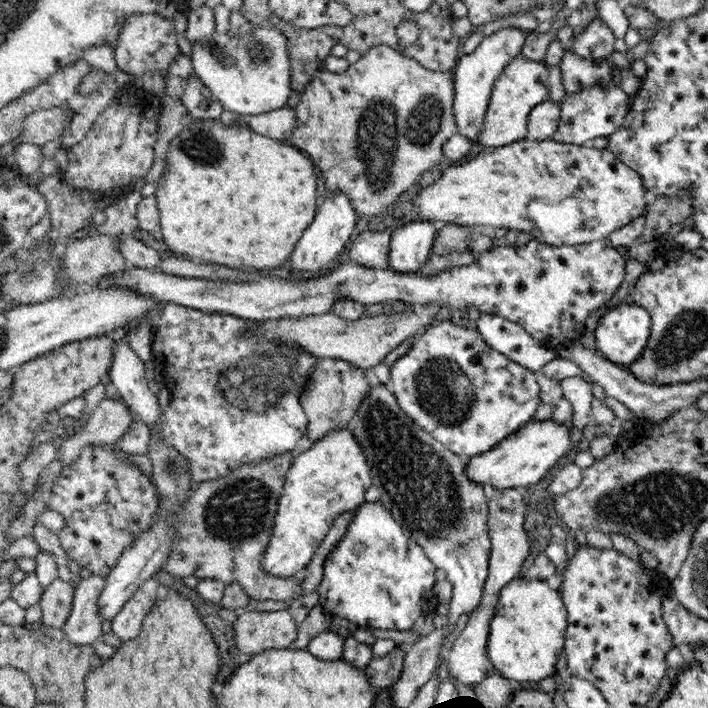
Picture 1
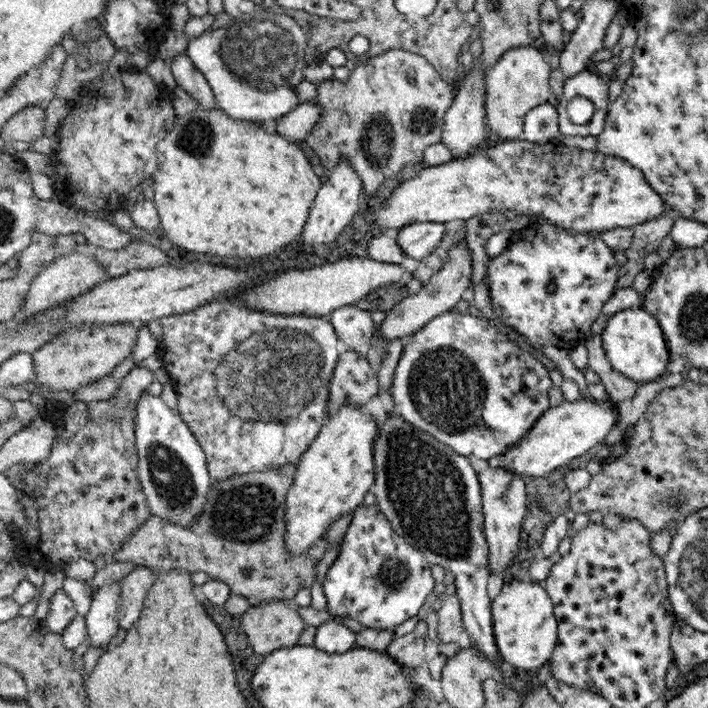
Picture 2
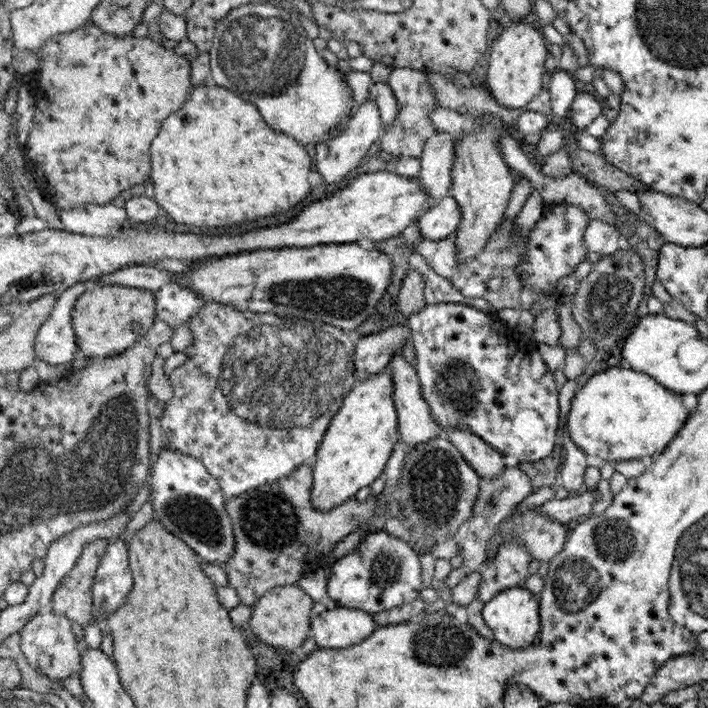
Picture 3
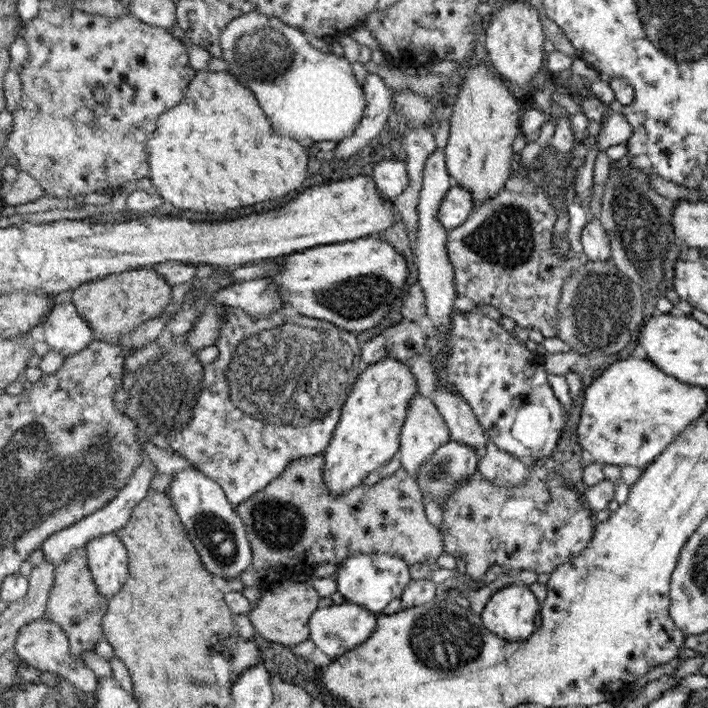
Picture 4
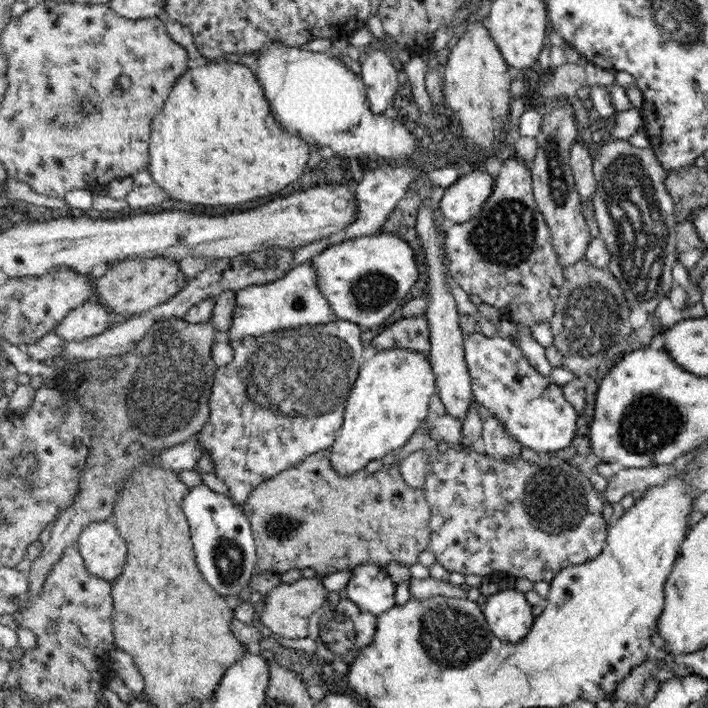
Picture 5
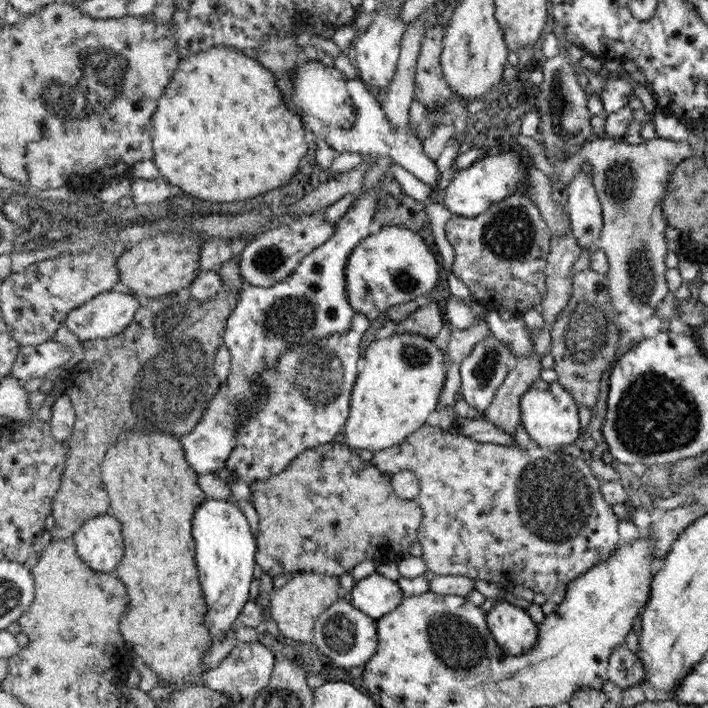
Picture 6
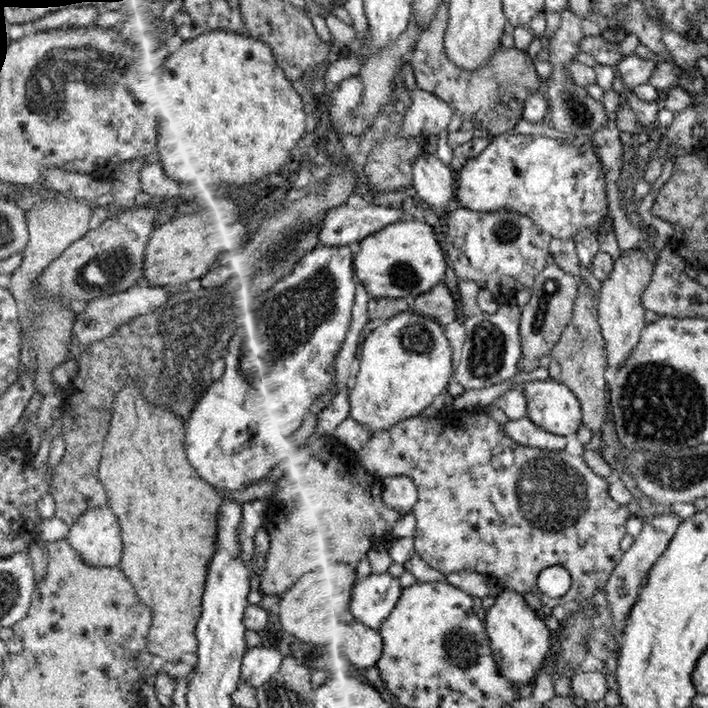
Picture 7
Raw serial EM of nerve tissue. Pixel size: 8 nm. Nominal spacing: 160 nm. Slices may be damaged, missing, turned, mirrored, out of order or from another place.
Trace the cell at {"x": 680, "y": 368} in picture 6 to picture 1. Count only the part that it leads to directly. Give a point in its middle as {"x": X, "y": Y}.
{"x": 523, "y": 460}

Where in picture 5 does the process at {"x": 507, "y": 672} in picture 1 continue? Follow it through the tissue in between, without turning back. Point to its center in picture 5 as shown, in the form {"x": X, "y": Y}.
{"x": 509, "y": 612}

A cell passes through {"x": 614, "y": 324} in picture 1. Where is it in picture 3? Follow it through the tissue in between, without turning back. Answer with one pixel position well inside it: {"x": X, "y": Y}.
{"x": 673, "y": 351}

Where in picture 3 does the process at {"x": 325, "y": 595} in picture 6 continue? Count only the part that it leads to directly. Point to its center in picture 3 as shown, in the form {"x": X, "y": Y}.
{"x": 280, "y": 619}

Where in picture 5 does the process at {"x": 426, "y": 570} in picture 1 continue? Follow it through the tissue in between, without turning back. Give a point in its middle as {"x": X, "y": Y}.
{"x": 371, "y": 588}

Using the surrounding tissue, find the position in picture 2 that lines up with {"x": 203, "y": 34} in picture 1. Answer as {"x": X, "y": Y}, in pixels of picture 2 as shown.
{"x": 203, "y": 34}

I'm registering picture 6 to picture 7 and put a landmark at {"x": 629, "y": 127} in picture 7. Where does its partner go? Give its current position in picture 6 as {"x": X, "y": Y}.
{"x": 630, "y": 131}

